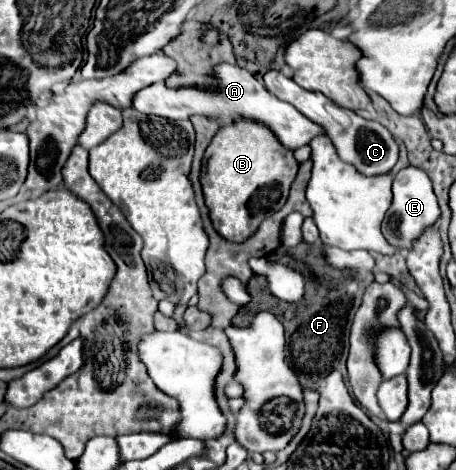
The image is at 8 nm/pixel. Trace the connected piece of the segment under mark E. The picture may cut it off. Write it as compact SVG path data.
M408 166L394 176L392 194L394 194L394 200L382 222L382 234L386 236L386 240L392 246L396 246L400 250L408 250L412 246L412 240L418 238L418 234L426 226L430 226L430 222L436 222L440 218L440 208L438 208L434 192L432 192L432 182L430 182L428 174L424 170L418 170L416 166Z

